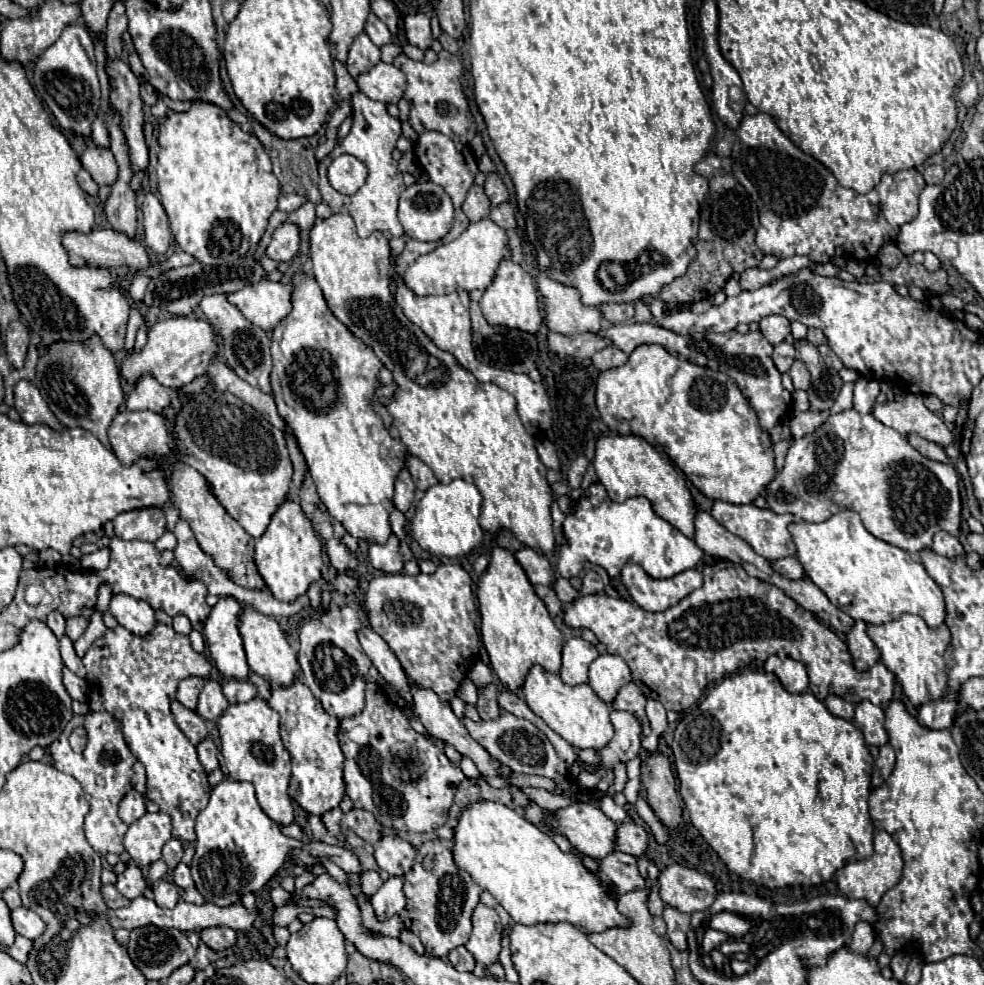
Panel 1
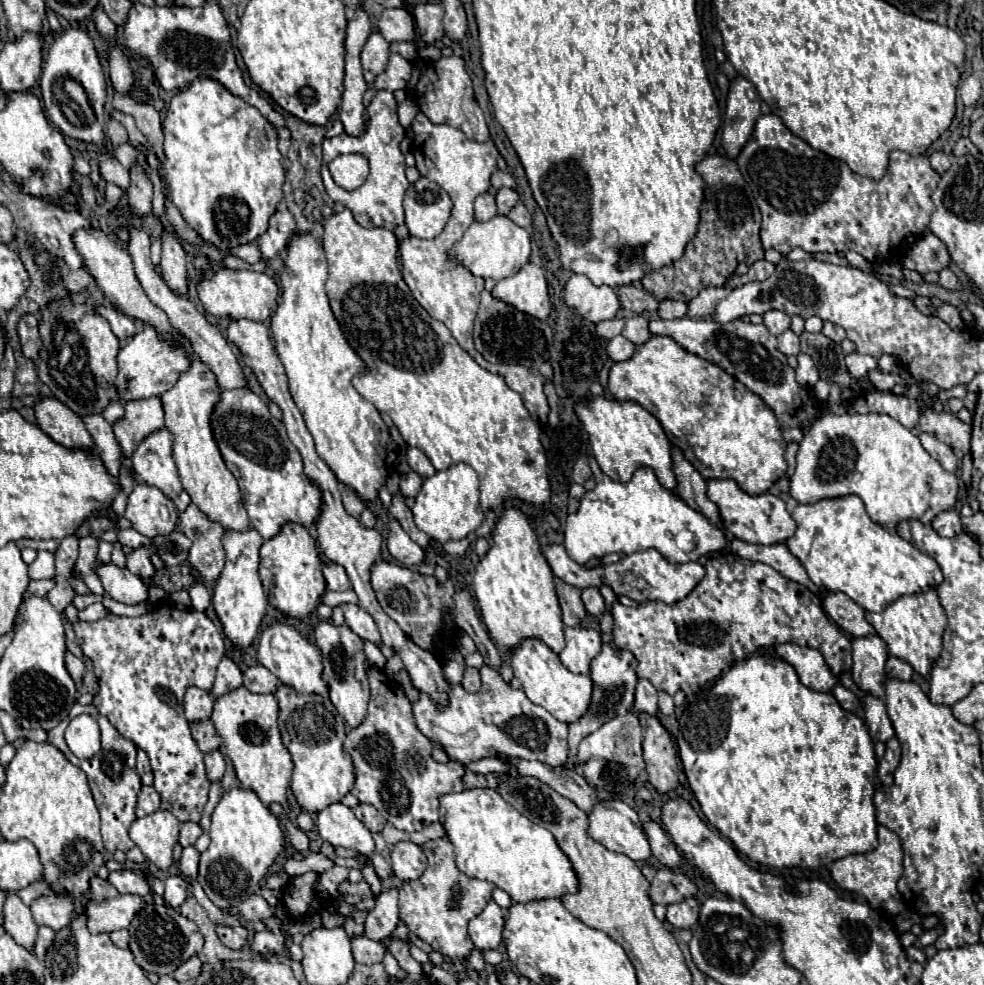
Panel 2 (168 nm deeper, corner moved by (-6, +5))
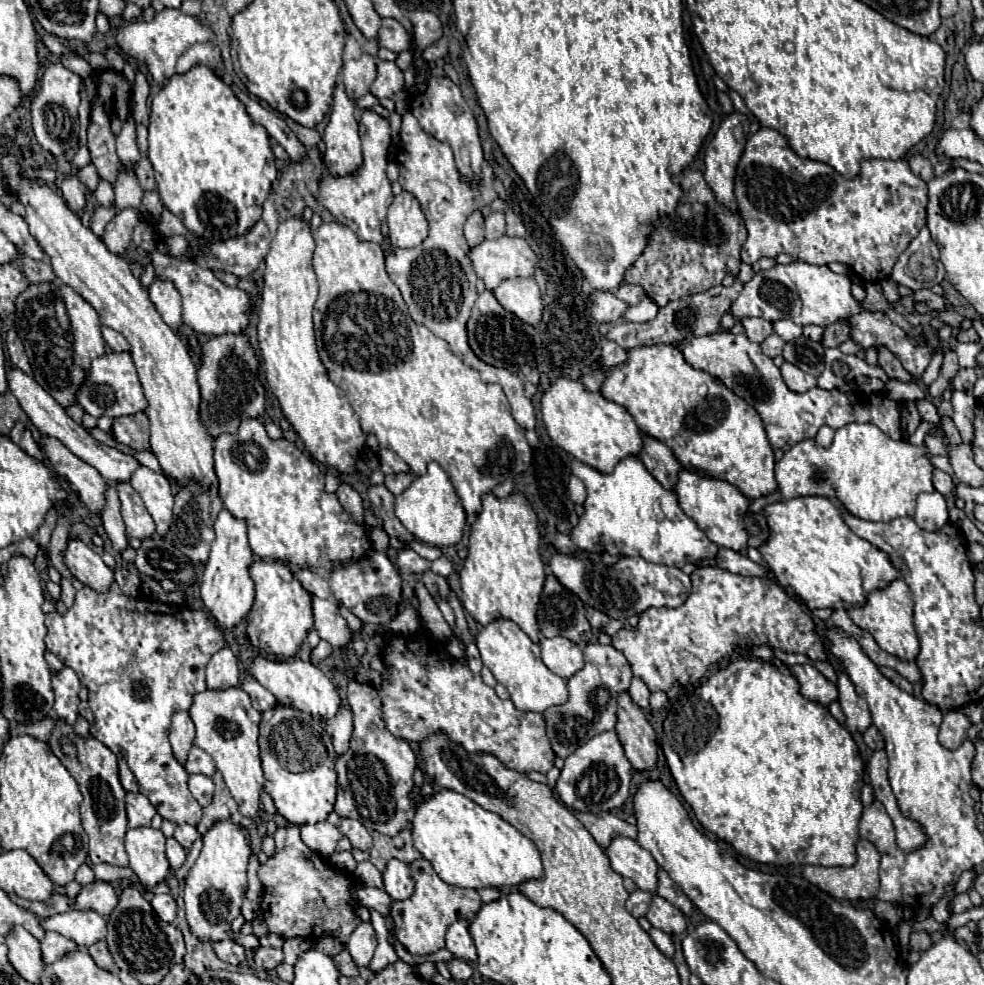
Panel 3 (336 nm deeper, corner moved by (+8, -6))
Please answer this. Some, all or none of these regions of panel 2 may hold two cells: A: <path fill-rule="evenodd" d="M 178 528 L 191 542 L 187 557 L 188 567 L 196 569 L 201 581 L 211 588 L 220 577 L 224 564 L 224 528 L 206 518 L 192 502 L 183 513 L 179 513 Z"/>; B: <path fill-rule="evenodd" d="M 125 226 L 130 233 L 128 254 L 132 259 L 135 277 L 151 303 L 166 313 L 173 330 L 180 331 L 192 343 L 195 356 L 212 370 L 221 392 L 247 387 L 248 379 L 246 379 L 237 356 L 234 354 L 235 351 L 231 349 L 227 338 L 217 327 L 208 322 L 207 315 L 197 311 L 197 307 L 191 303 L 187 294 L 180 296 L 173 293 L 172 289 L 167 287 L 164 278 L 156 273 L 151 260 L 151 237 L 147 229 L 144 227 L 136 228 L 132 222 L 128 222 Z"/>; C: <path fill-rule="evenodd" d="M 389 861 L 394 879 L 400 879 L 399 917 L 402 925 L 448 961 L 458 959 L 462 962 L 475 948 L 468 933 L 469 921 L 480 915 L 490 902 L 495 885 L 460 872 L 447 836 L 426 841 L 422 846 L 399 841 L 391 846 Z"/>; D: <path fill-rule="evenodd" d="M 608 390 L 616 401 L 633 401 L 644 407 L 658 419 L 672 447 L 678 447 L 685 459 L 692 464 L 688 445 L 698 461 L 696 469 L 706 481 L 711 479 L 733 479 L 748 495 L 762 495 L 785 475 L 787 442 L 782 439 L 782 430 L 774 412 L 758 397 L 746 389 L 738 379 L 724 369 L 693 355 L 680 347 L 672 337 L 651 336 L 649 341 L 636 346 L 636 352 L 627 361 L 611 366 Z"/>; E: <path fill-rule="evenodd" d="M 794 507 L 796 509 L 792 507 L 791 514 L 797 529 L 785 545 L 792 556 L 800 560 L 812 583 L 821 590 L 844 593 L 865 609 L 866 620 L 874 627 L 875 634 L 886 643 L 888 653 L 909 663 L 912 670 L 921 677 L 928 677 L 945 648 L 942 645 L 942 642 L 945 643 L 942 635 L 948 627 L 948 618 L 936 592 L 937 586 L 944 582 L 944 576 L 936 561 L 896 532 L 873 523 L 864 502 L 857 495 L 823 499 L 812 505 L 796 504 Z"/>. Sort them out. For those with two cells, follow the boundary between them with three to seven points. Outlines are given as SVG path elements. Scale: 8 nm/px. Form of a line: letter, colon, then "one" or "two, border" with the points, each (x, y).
A: one
B: one
C: two, border (421, 846), (426, 860), (423, 872), (413, 880), (400, 883)
D: one
E: two, border (935, 590), (930, 588), (922, 592), (904, 594), (879, 612), (867, 612)

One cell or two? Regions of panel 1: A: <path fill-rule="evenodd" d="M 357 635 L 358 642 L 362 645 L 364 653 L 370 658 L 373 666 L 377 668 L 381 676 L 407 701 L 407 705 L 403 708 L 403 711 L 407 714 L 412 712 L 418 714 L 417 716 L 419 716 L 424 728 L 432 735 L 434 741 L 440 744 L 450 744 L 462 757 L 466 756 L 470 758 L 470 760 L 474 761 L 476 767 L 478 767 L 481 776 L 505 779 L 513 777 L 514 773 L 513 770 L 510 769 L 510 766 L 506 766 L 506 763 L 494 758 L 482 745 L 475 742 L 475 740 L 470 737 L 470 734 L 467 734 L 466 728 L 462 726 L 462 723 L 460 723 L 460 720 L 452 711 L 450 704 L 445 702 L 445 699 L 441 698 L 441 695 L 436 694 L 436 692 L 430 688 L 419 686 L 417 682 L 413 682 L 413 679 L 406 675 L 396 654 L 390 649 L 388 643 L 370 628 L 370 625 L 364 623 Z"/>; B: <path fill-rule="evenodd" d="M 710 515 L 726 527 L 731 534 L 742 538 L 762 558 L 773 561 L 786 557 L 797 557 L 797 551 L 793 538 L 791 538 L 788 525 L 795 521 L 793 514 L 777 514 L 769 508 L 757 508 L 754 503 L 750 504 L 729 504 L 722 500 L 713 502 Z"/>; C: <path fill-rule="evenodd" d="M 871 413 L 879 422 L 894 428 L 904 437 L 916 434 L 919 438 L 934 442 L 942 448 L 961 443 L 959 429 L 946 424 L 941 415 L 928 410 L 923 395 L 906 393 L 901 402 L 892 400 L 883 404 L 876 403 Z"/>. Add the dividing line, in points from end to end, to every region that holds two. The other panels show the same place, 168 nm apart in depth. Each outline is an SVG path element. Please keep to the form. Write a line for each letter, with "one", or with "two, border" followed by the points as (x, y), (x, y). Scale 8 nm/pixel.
A: two, border (407, 676), (406, 683), (409, 686), (412, 711)
B: one
C: one

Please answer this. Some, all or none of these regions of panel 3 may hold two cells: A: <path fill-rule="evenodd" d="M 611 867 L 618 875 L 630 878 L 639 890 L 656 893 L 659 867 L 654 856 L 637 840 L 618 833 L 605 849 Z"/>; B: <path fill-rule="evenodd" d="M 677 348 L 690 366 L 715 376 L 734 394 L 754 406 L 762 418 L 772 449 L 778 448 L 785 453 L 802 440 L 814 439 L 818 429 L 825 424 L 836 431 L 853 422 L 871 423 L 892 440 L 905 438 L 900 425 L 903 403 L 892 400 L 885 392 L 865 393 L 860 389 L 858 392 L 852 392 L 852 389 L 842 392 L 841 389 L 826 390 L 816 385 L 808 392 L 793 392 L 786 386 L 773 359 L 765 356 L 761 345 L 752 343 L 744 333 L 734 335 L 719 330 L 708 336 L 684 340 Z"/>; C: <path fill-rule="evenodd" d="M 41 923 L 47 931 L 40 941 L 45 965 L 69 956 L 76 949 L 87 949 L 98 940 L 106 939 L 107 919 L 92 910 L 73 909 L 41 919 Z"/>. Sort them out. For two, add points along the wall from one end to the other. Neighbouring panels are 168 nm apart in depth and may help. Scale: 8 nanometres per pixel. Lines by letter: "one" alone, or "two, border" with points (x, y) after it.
A: one
B: one
C: two, border (47, 931), (57, 931), (71, 939), (79, 947)

